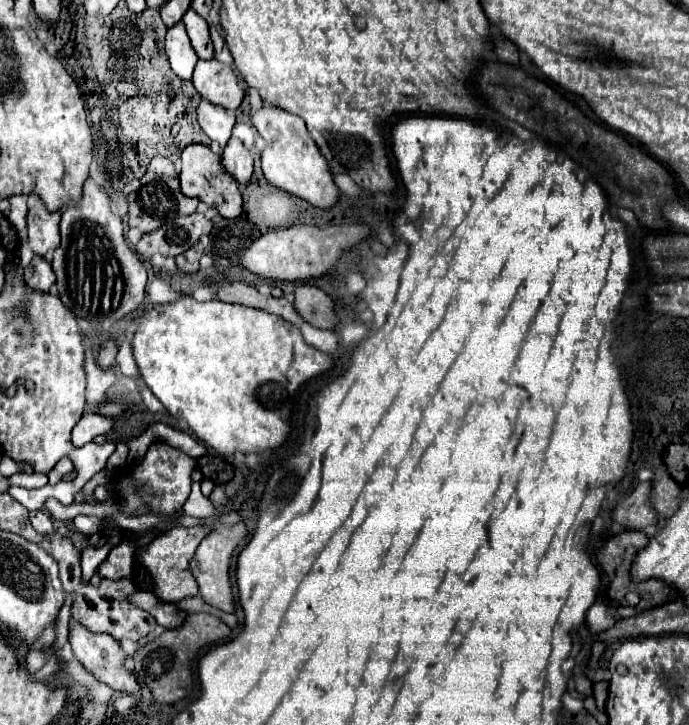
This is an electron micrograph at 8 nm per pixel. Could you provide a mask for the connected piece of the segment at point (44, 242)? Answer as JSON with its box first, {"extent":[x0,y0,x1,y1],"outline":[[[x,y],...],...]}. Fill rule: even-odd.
{"extent":[28,198,60,260],"outline":[[[36,198],[36,204],[28,210],[28,246],[34,254],[50,260],[48,252],[56,250],[60,244],[58,224],[60,214],[48,214],[40,198]]]}

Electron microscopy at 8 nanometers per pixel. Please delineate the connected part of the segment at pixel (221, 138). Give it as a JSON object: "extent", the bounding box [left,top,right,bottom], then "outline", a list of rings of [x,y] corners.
{"extent":[196,100,236,148],"outline":[[[202,100],[196,112],[198,112],[198,124],[202,131],[224,148],[236,124],[234,114],[228,114],[228,110],[224,110],[222,106],[214,106],[208,100]]]}

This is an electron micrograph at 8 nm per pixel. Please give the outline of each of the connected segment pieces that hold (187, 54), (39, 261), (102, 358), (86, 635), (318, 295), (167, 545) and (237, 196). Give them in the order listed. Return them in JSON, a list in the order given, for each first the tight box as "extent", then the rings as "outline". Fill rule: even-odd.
[{"extent":[166,22,198,80],"outline":[[[178,22],[176,26],[168,28],[166,34],[166,54],[170,58],[172,70],[182,78],[182,80],[192,80],[194,66],[198,62],[196,52],[192,50],[188,42],[188,34],[184,28],[184,22]]]},{"extent":[24,258,56,292],"outline":[[[32,258],[30,266],[24,268],[24,284],[36,292],[50,292],[56,276],[52,274],[52,266],[44,258]]]},{"extent":[96,338,118,370],"outline":[[[114,338],[102,342],[98,354],[96,354],[96,362],[102,370],[108,370],[116,364],[116,354],[118,354],[118,342]]]},{"extent":[70,624,140,694],"outline":[[[76,624],[74,628],[70,628],[70,644],[76,660],[100,682],[118,692],[134,694],[136,690],[140,690],[136,674],[124,668],[126,654],[112,636],[92,634],[84,630],[84,626]]]},{"extent":[296,286,338,330],"outline":[[[298,286],[296,288],[296,310],[312,326],[334,330],[338,316],[334,310],[334,300],[316,286]]]},{"extent":[138,526,212,602],"outline":[[[176,526],[164,534],[160,534],[152,544],[148,544],[146,548],[142,548],[138,552],[138,562],[144,564],[148,568],[148,572],[152,574],[154,584],[156,584],[156,594],[164,602],[180,602],[188,596],[198,596],[198,586],[196,586],[196,580],[190,570],[190,560],[194,558],[198,544],[210,532],[212,532],[212,526],[192,526],[192,528]]]},{"extent":[180,144,242,218],"outline":[[[190,144],[182,150],[182,172],[180,172],[180,184],[182,184],[182,192],[186,196],[198,198],[200,202],[214,206],[218,210],[218,214],[222,218],[238,218],[242,214],[242,194],[238,190],[238,182],[236,178],[232,178],[232,174],[224,168],[222,158],[216,156],[208,146],[204,144]]]}]

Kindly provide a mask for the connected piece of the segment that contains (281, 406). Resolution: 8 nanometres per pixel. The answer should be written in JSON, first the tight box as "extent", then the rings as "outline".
{"extent":[132,296,334,456],"outline":[[[184,296],[180,298],[178,302],[172,302],[172,304],[164,304],[164,306],[158,306],[154,310],[146,310],[144,316],[138,320],[138,330],[134,334],[134,340],[132,340],[132,350],[134,350],[134,358],[138,362],[138,368],[140,368],[140,374],[146,382],[146,386],[154,392],[154,396],[164,404],[164,408],[180,420],[180,416],[188,422],[188,426],[194,430],[194,434],[206,442],[208,446],[212,446],[218,454],[222,456],[232,456],[232,454],[262,454],[264,450],[274,450],[278,446],[282,446],[288,438],[290,438],[290,430],[292,430],[292,424],[290,424],[290,410],[288,410],[288,400],[296,396],[296,392],[300,390],[300,386],[304,382],[308,382],[310,378],[318,376],[318,374],[324,374],[328,372],[332,366],[334,366],[334,360],[332,356],[308,346],[300,334],[300,328],[286,322],[284,318],[280,316],[274,316],[274,314],[268,314],[268,312],[262,312],[262,310],[256,310],[256,308],[246,308],[246,306],[240,306],[240,304],[224,304],[220,300],[212,300],[212,302],[196,302],[194,298],[190,296]]]}

